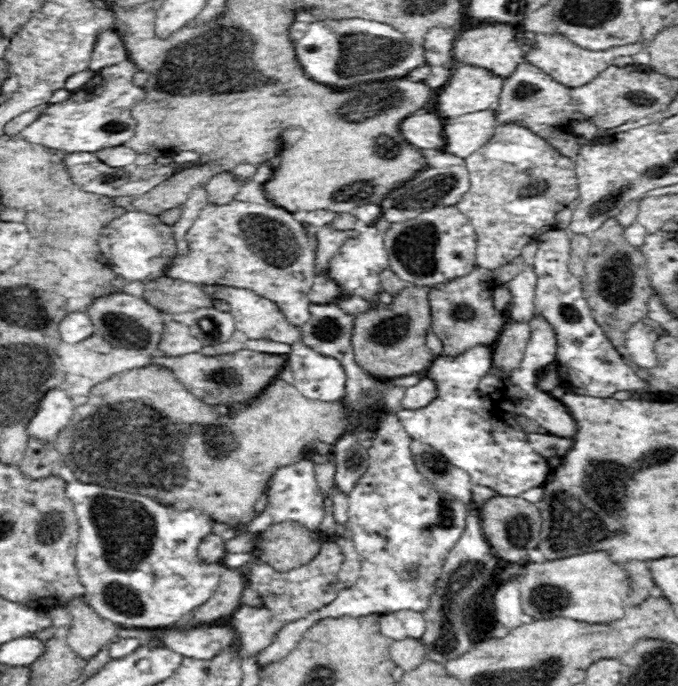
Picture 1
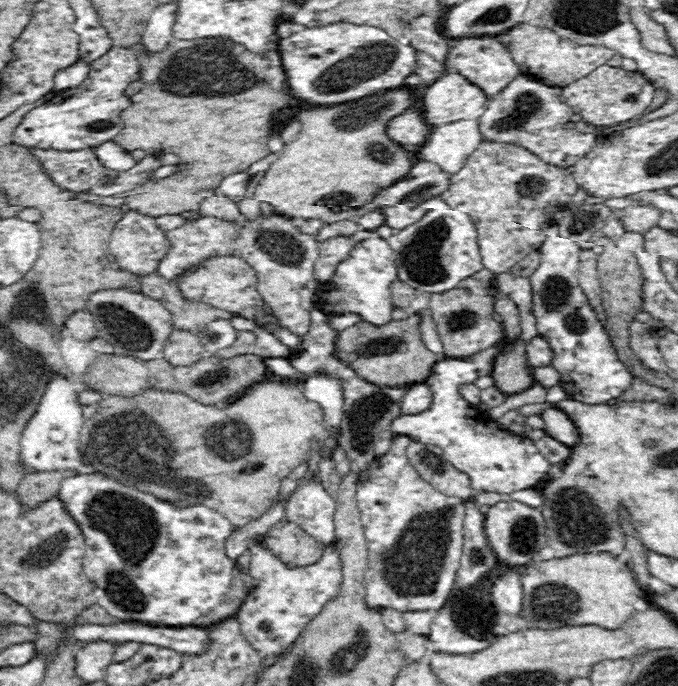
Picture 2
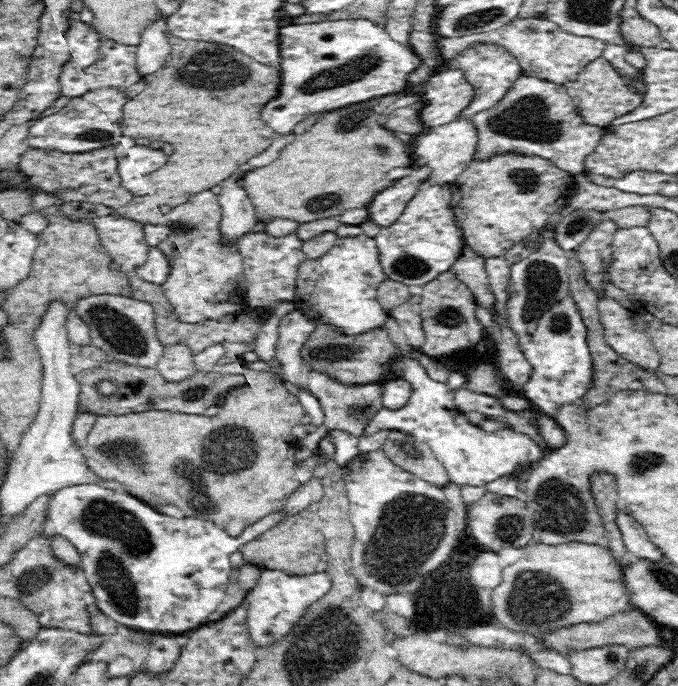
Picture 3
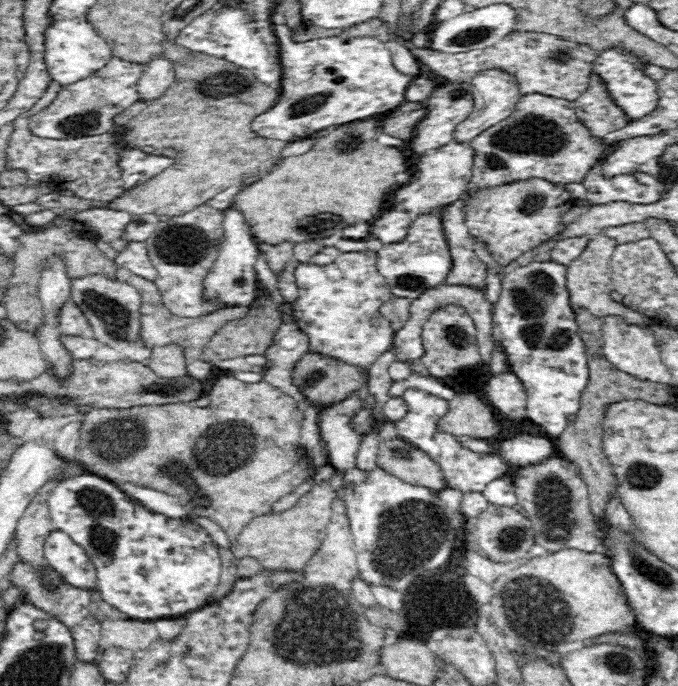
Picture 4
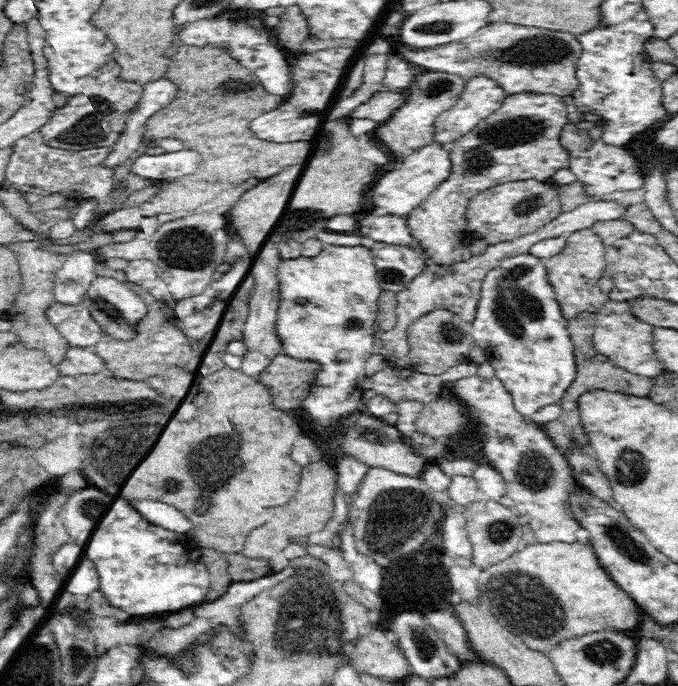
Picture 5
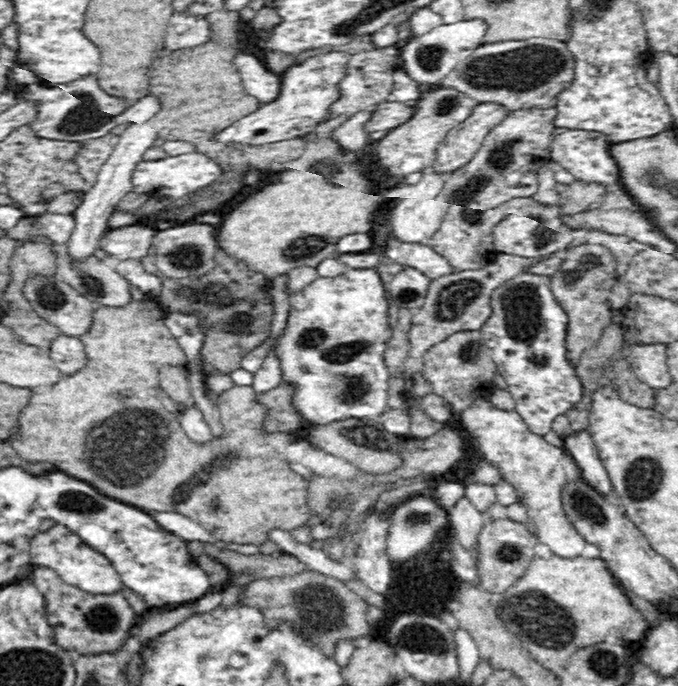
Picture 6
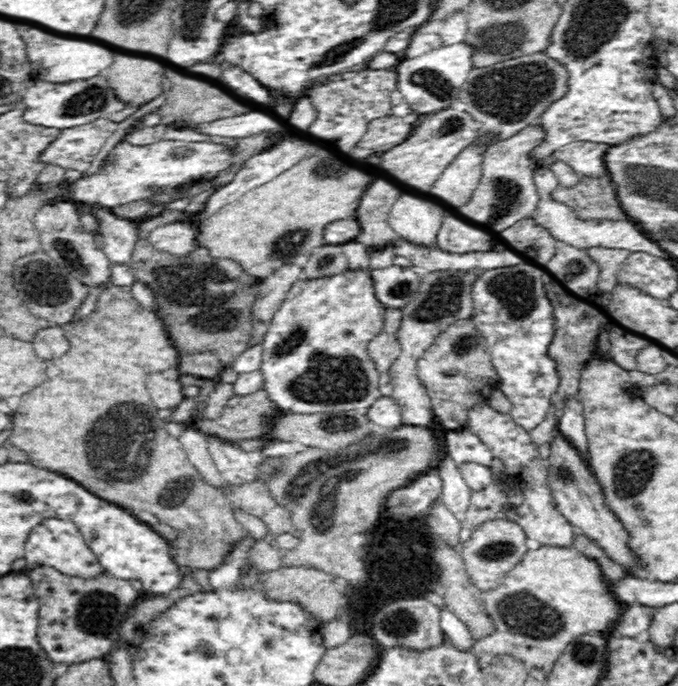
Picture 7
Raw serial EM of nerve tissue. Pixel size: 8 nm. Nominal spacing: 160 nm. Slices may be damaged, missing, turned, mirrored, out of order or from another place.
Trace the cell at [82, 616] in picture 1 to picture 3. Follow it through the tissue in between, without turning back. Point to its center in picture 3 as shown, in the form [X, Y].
[88, 684]

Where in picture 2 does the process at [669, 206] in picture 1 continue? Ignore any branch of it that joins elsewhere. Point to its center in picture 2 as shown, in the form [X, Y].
[641, 217]

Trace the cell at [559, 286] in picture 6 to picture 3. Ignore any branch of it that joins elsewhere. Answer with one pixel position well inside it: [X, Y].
[589, 253]

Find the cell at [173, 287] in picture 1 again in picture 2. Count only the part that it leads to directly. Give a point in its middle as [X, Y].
[192, 316]

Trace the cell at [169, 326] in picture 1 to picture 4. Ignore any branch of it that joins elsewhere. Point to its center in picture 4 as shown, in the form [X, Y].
[170, 362]

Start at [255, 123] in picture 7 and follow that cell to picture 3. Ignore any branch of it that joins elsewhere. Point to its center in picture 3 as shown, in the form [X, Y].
[324, 66]

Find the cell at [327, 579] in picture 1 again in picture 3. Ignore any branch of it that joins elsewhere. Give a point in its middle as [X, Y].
[276, 605]

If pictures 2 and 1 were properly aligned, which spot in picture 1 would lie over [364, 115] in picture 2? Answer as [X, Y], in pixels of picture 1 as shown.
[371, 116]

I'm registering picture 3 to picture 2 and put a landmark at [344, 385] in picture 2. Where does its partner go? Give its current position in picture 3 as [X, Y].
[332, 375]

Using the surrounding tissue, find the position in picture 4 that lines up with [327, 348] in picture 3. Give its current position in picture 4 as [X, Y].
[332, 357]

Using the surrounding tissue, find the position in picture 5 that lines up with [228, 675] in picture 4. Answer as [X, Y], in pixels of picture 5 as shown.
[228, 680]

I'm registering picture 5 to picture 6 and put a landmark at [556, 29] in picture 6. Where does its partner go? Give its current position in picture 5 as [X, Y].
[554, 21]

